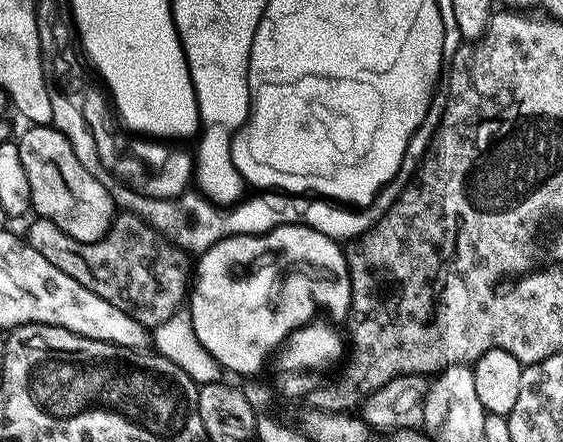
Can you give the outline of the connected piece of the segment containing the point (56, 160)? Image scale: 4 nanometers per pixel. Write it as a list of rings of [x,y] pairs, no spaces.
[[[56,125],[24,127],[21,138],[16,139],[19,160],[23,160],[23,172],[27,172],[27,184],[31,184],[32,213],[51,220],[67,236],[80,242],[98,242],[111,228],[115,217],[113,197],[79,164],[79,156],[71,148],[67,136]]]

